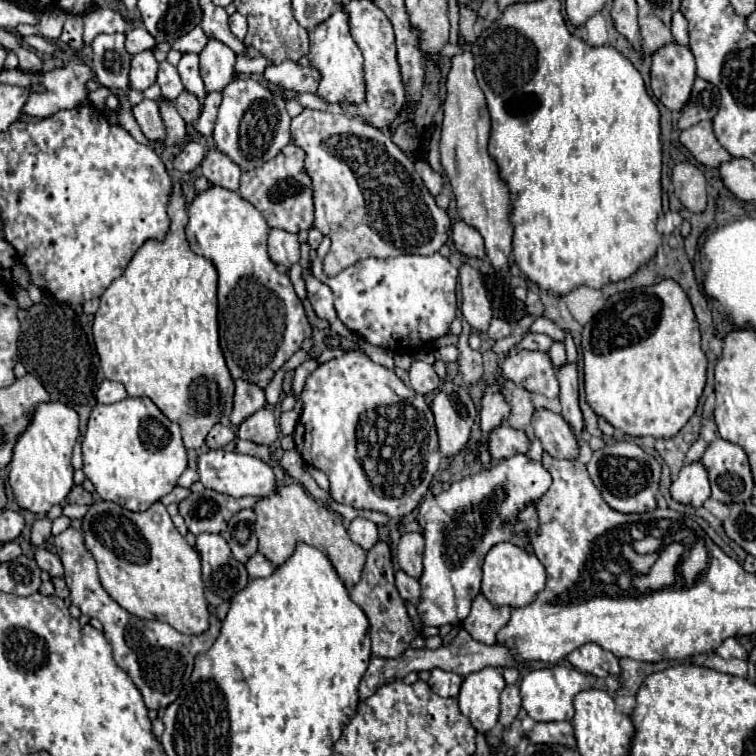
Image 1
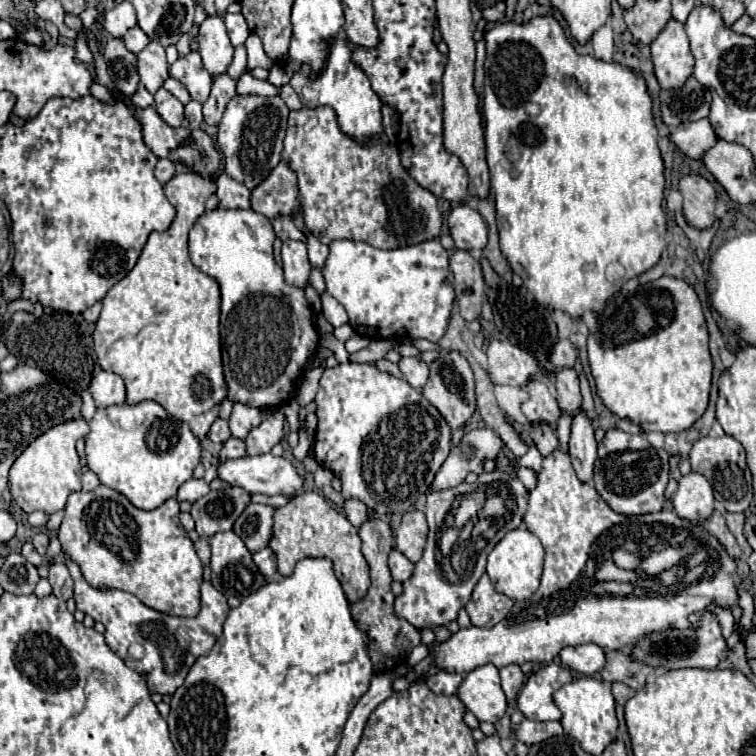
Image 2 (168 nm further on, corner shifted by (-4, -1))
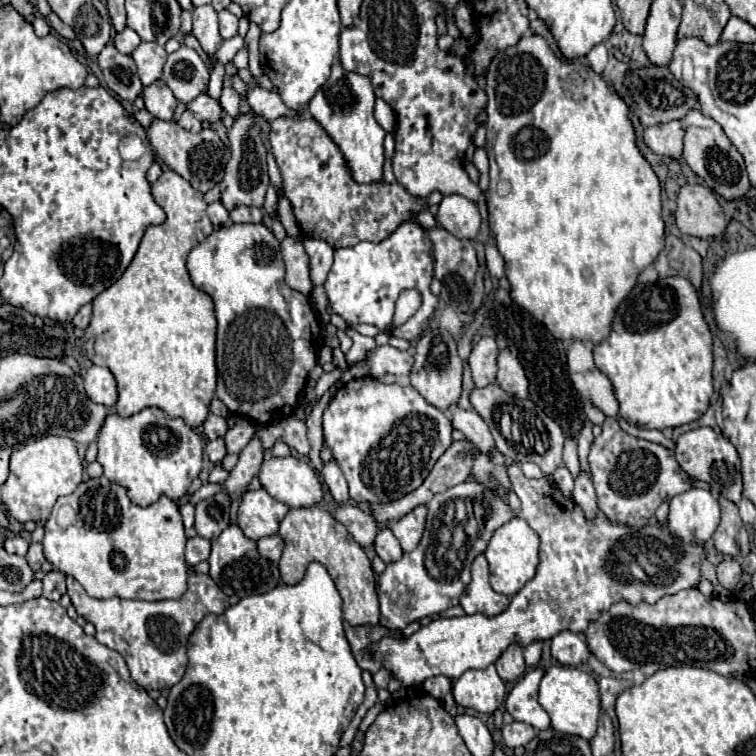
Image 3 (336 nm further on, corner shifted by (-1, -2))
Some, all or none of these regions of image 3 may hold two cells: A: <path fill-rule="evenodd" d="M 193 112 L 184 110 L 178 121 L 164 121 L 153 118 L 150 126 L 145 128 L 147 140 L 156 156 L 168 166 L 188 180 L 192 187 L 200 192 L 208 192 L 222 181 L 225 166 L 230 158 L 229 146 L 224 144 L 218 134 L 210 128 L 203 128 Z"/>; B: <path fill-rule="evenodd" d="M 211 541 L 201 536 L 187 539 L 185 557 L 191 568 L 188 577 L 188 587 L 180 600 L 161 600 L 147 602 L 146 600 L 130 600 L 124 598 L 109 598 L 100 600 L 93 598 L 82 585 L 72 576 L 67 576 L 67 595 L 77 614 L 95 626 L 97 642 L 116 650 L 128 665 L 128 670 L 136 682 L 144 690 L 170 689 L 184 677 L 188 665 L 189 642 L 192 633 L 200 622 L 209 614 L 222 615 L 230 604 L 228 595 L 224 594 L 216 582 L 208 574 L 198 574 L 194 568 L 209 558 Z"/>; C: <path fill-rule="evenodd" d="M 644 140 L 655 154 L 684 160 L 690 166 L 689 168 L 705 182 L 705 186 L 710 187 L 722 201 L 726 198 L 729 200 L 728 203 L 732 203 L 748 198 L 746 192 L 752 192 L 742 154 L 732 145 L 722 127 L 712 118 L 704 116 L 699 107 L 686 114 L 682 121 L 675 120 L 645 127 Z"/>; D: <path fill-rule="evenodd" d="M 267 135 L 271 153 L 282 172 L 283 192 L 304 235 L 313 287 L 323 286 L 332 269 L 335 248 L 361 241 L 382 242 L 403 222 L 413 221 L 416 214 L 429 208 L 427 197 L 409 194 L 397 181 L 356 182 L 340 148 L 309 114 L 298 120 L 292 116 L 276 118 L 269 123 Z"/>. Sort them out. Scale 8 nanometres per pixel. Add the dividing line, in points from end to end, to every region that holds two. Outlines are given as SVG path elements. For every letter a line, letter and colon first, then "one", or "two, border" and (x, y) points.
A: two, border (177, 121), (181, 127), (192, 132), (203, 129)
B: one
C: two, border (682, 121), (684, 135), (680, 159)
D: two, border (304, 237), (323, 239), (334, 248)

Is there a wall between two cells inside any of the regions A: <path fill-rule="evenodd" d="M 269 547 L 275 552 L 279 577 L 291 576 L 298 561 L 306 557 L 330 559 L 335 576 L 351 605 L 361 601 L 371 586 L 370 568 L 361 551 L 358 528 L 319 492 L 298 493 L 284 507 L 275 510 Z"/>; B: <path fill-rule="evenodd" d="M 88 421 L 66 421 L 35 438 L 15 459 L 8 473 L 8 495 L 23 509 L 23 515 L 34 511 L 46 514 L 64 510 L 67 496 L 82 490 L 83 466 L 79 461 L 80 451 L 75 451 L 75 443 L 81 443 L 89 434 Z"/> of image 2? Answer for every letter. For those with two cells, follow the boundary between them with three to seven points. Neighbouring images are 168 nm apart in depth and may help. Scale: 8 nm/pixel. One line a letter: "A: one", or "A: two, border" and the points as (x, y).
A: one
B: one

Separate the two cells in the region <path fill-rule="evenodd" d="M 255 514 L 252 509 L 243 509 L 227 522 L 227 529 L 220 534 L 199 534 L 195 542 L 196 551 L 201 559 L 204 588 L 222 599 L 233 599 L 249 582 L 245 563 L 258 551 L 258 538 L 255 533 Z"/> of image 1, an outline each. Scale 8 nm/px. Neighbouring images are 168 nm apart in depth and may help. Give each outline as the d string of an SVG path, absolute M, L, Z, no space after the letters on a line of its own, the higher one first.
M243 509L227 522L227 529L220 535L226 540L235 560L245 564L258 551L258 538L255 533L255 514L252 509Z
M199 534L196 541L194 547L201 559L204 588L222 599L233 599L250 580L245 565L235 560L220 534Z

